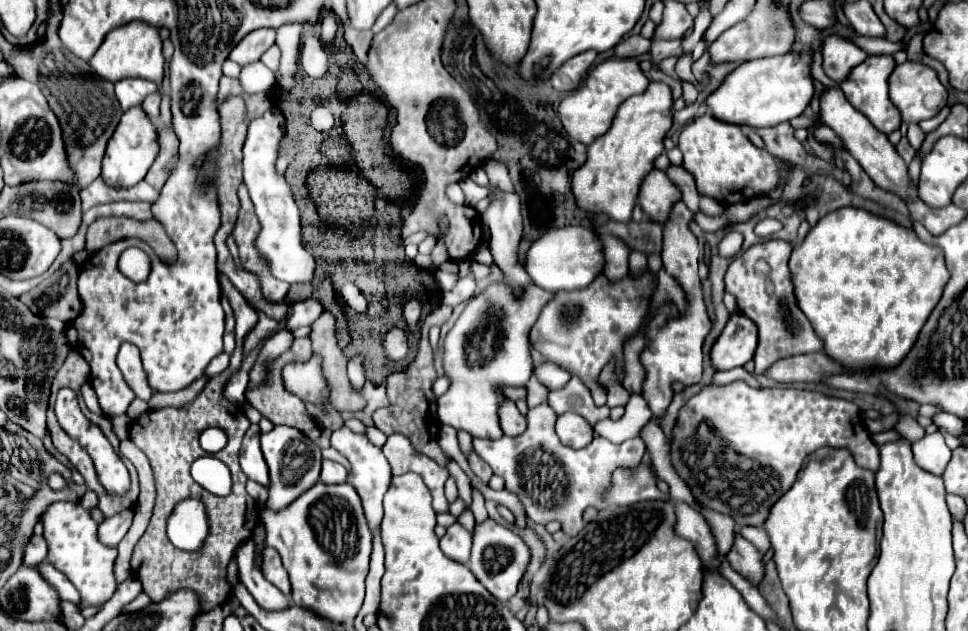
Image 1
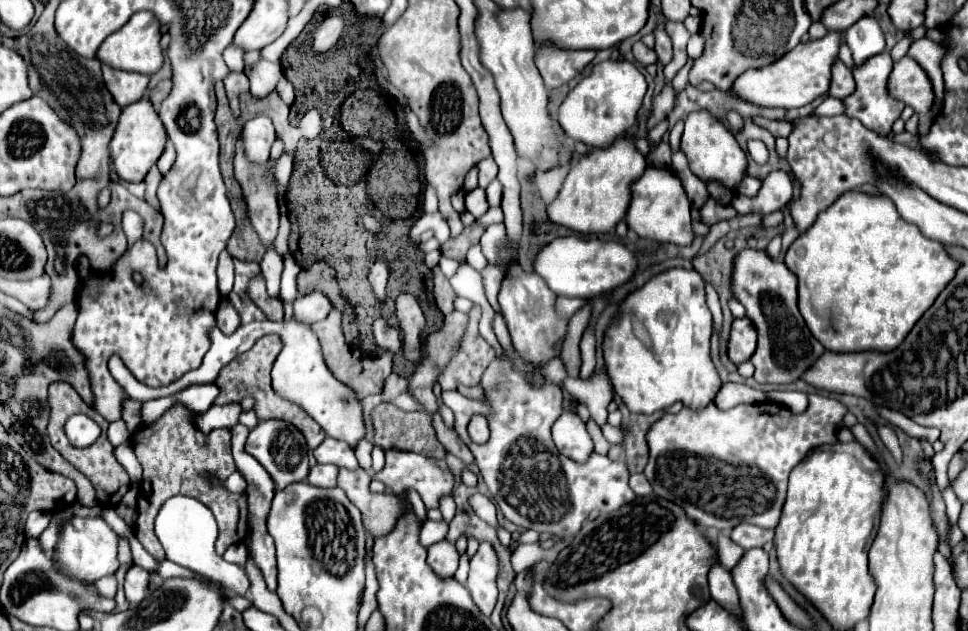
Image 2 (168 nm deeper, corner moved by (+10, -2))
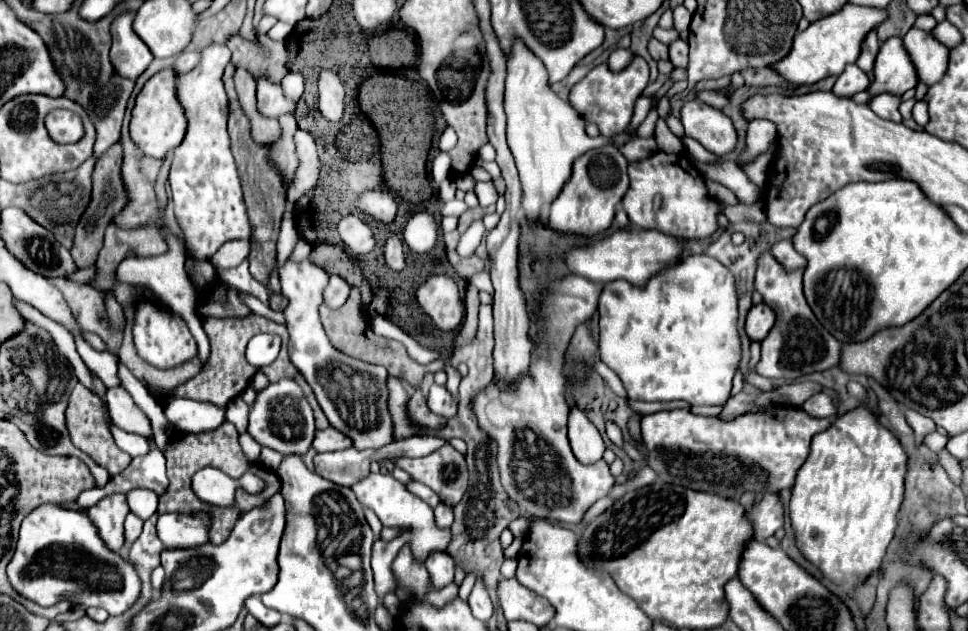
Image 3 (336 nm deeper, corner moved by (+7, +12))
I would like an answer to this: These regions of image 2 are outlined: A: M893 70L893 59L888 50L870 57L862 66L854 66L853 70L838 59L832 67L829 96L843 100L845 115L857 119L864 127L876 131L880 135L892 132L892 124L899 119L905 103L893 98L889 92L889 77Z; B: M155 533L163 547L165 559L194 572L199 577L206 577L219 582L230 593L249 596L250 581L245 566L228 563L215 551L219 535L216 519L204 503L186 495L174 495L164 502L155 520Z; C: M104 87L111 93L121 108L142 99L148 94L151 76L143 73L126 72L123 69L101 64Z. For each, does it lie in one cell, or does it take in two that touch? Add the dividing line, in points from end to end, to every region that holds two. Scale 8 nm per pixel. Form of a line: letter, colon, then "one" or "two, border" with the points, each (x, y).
A: two, border (852, 70), (855, 88), (842, 99)
B: one
C: one

